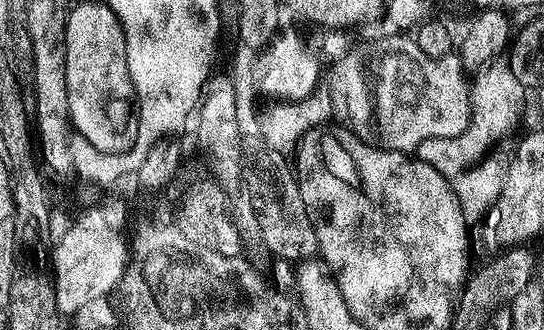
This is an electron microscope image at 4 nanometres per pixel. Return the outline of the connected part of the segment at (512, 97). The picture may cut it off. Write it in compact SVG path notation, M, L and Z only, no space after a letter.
M507 65L496 70L475 75L470 92L470 124L456 138L430 137L422 141L414 151L414 156L422 163L436 169L446 178L453 179L469 166L484 158L494 144L508 135L518 120L526 88L520 84Z

